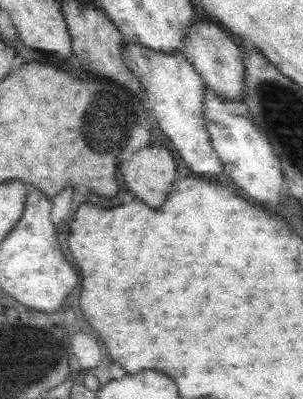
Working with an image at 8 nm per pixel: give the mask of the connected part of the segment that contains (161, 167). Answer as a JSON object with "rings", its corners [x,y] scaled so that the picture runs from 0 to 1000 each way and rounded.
{"rings":[[[482,363],[432,388],[426,401],[389,406],[386,429],[406,446],[406,461],[442,496],[492,521],[518,521],[538,511],[545,491],[584,441],[581,414],[564,378],[541,363]]]}

